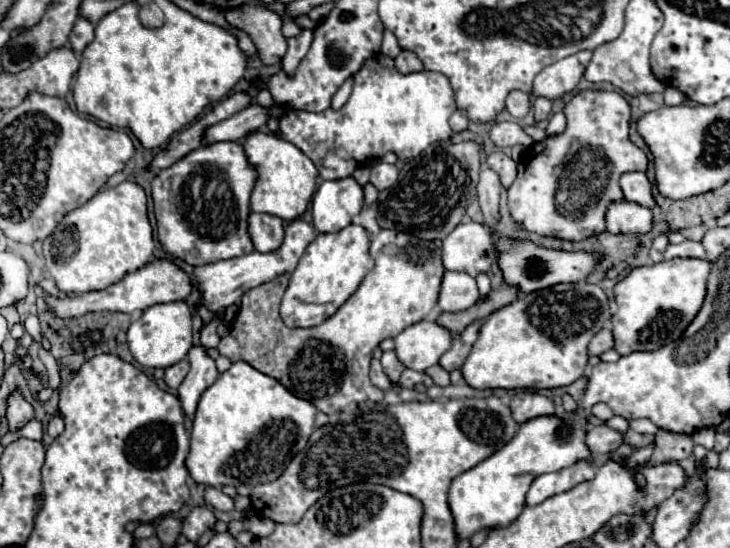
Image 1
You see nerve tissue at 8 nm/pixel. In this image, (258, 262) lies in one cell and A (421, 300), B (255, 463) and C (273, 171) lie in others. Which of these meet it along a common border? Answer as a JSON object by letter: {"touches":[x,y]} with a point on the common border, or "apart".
{"A":{"touches":[261,284]},"B":"apart","C":{"touches":[294,219]}}

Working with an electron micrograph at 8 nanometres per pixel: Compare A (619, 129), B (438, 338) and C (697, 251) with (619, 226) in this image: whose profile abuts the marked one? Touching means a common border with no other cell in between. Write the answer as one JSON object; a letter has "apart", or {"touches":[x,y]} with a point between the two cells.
{"A":{"touches":[606,209]},"B":"apart","C":"apart"}

